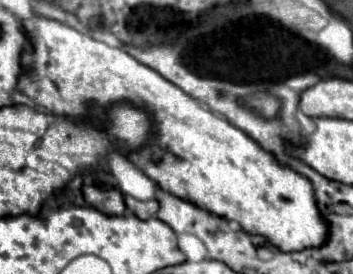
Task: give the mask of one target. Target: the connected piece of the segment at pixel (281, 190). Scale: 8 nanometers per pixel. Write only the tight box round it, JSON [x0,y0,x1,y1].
[18,16,330,252]

